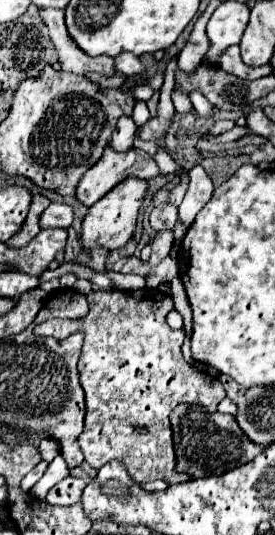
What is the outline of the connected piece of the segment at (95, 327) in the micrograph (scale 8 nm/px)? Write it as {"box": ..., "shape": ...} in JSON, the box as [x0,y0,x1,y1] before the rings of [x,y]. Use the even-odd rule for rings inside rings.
{"box":[34,290,225,484],"shape":[[[139,290],[139,292],[93,292],[87,296],[89,312],[79,319],[50,319],[39,324],[34,333],[43,337],[53,337],[63,341],[75,332],[83,332],[85,342],[79,358],[81,386],[85,390],[85,428],[79,436],[79,446],[85,454],[85,460],[93,466],[103,466],[109,460],[119,460],[127,466],[135,482],[149,482],[163,478],[169,484],[185,482],[189,476],[175,472],[175,452],[171,440],[169,414],[181,402],[203,404],[209,412],[217,412],[217,404],[225,398],[225,390],[217,378],[193,368],[185,362],[181,354],[181,344],[185,332],[173,330],[165,318],[173,310],[173,300],[159,290]]]}

